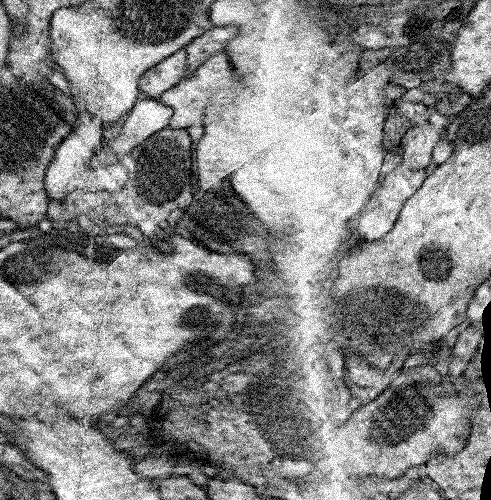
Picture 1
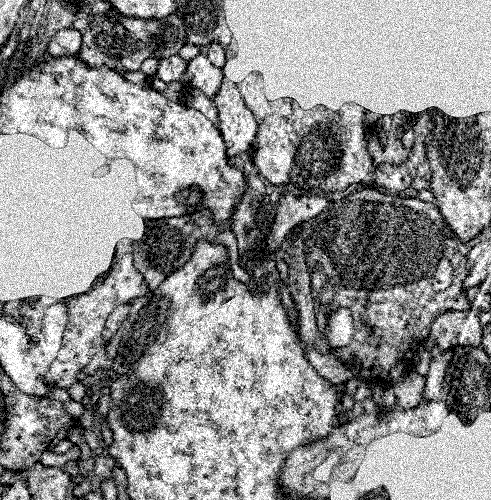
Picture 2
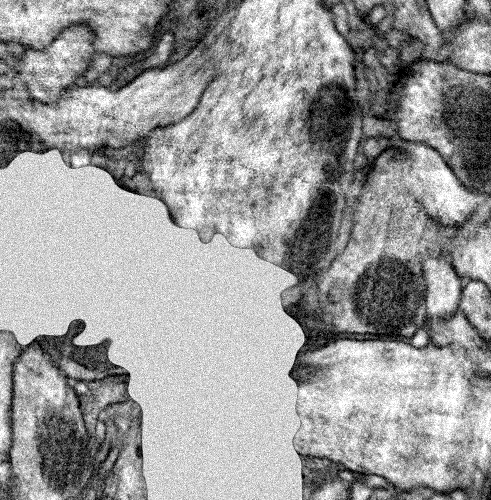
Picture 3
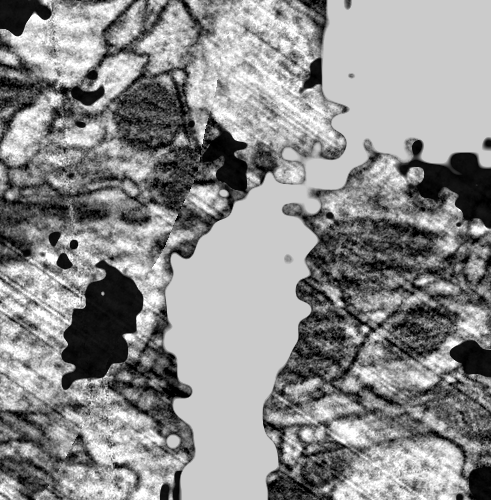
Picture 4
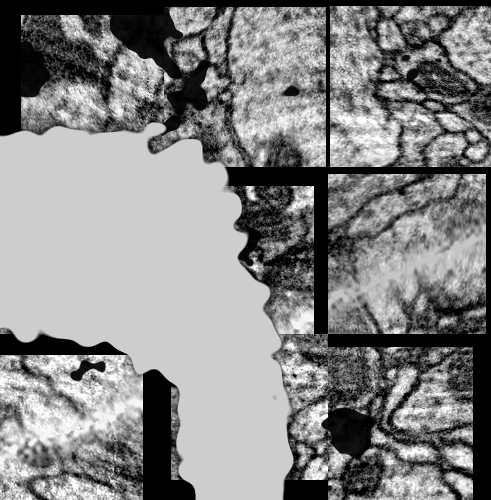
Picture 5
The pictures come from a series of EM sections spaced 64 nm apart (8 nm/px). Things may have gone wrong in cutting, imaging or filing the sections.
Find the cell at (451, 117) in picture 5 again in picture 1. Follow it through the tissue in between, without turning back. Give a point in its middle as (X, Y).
(418, 114)

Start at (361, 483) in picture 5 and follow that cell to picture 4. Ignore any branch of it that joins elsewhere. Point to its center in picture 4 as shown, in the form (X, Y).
(419, 480)

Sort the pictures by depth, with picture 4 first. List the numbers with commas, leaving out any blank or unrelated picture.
4, 1, 2, 3, 5

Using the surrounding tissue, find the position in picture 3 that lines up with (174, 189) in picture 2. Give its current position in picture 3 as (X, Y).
(309, 376)

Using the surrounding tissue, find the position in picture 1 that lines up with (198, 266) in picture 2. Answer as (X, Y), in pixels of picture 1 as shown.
(221, 266)

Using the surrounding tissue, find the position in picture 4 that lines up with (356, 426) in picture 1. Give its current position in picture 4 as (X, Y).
(374, 347)

